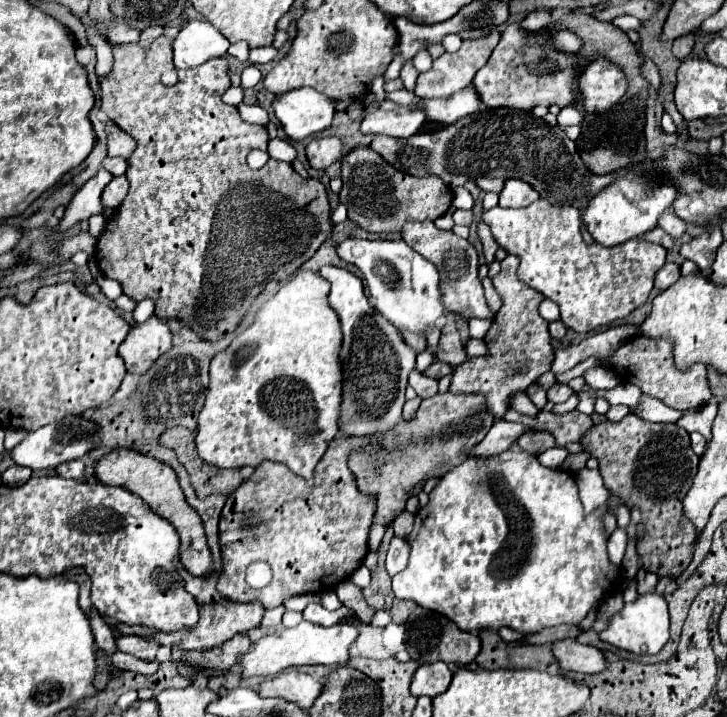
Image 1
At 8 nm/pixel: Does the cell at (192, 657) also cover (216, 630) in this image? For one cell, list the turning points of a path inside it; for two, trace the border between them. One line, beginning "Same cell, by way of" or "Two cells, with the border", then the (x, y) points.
Two cells, with the border (187, 651), (212, 650), (217, 646), (222, 646), (225, 642), (228, 642), (230, 639), (233, 639), (234, 637), (236, 637), (237, 634), (246, 633)

